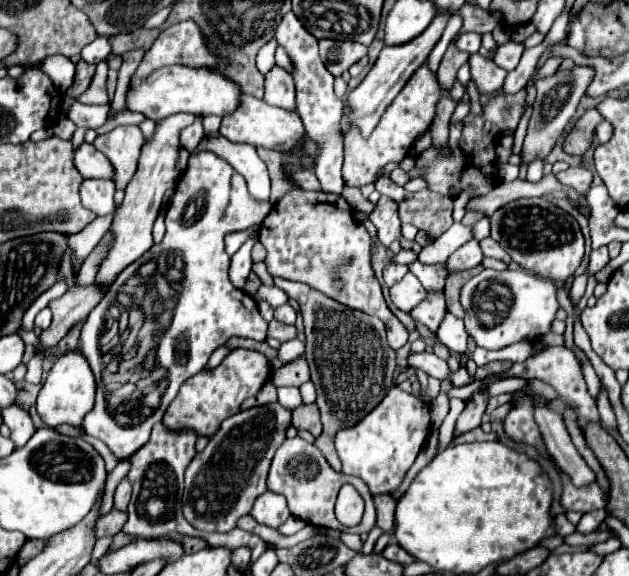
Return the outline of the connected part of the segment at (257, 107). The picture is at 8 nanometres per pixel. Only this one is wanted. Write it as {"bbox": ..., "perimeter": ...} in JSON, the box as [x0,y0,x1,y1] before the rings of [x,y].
{"bbox":[221,95,315,169],"perimeter":[[[243,95],[243,97],[245,99],[241,99],[241,105],[237,107],[237,111],[223,117],[221,135],[235,143],[249,143],[253,147],[265,147],[265,149],[277,151],[285,157],[287,163],[313,169],[315,159],[309,159],[307,155],[303,155],[303,147],[301,147],[301,139],[305,139],[305,127],[301,123],[301,117],[295,111],[283,111],[281,107],[271,107],[265,101],[255,99],[251,95]]]}

